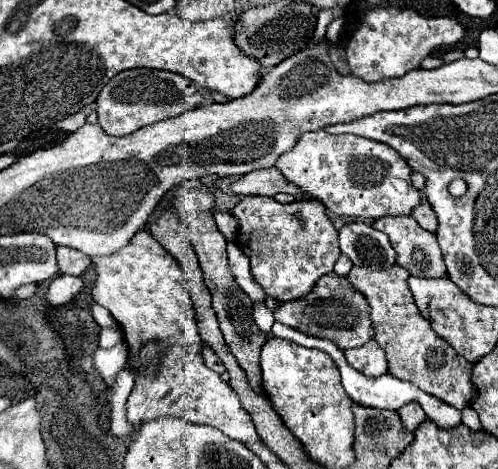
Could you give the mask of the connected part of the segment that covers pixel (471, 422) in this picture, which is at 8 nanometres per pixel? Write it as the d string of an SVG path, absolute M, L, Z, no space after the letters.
M466 407L466 409L462 409L462 423L464 423L466 427L474 429L474 431L482 429L482 425L480 425L480 421L478 421L478 417L476 417L476 411L474 411L472 407Z

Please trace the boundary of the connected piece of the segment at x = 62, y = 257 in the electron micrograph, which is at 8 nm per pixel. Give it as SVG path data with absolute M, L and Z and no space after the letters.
M58 247L56 253L58 253L58 267L66 275L80 277L90 267L90 257L84 255L82 251L78 251L78 249Z

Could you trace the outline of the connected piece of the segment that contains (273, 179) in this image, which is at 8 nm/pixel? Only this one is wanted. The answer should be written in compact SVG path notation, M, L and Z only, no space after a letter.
M260 169L260 171L252 171L244 177L240 177L234 183L234 191L240 195L276 195L276 193L290 193L294 197L302 197L302 199L310 199L304 191L296 189L296 185L292 185L290 181L286 181L286 177L276 169Z

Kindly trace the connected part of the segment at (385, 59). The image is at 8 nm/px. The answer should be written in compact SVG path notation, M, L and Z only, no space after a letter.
M376 7L366 13L360 29L346 43L346 61L350 73L368 83L404 77L408 71L420 67L422 59L436 47L456 45L462 35L464 29L450 17L422 17L412 9Z

